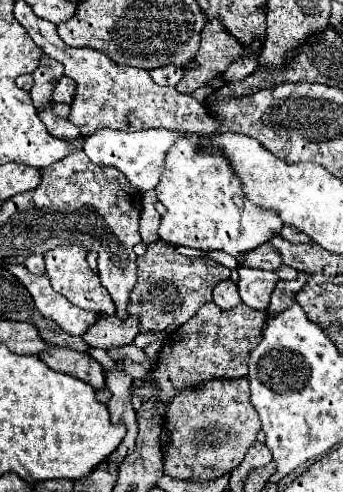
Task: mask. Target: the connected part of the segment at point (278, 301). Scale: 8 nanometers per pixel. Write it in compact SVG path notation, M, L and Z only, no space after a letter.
M298 274L298 280L292 280L292 282L284 282L280 280L272 292L272 300L270 300L270 306L266 308L268 312L268 318L280 314L288 304L294 302L294 296L296 292L302 288L302 282L306 282L308 274Z

